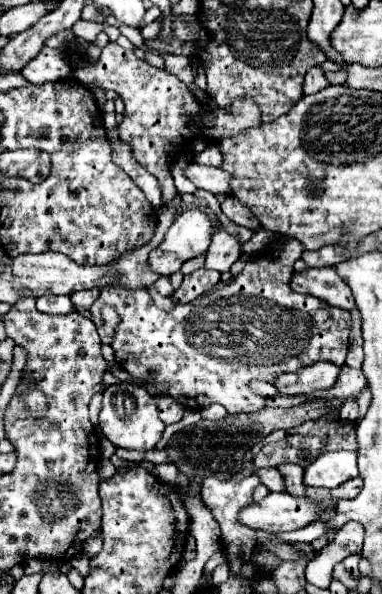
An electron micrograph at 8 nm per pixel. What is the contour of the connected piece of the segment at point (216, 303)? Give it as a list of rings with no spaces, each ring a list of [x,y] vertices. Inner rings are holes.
[[[296,239],[280,243],[278,247],[272,247],[272,251],[256,255],[256,259],[252,263],[246,263],[242,273],[232,277],[230,283],[220,281],[196,301],[188,305],[176,305],[170,313],[158,309],[146,289],[124,289],[122,285],[108,285],[108,289],[102,289],[100,297],[90,307],[92,321],[100,327],[104,325],[102,307],[112,305],[116,309],[116,313],[120,315],[120,323],[116,325],[112,349],[116,353],[116,361],[136,381],[156,385],[162,395],[170,395],[192,411],[194,405],[200,409],[210,403],[220,403],[228,409],[230,415],[252,413],[264,409],[266,403],[264,397],[250,393],[248,383],[252,379],[274,381],[282,373],[296,371],[318,361],[328,361],[342,367],[346,359],[350,313],[338,309],[336,317],[334,307],[328,307],[318,297],[298,295],[290,289],[292,265],[296,259],[300,259],[302,251],[304,247]]]

